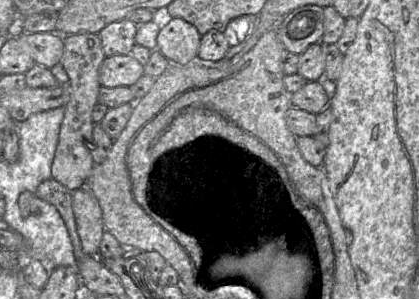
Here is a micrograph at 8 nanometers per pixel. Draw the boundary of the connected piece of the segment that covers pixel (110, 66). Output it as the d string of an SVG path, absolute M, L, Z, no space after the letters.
M132 54L106 57L99 69L104 87L127 87L144 75L144 66Z

